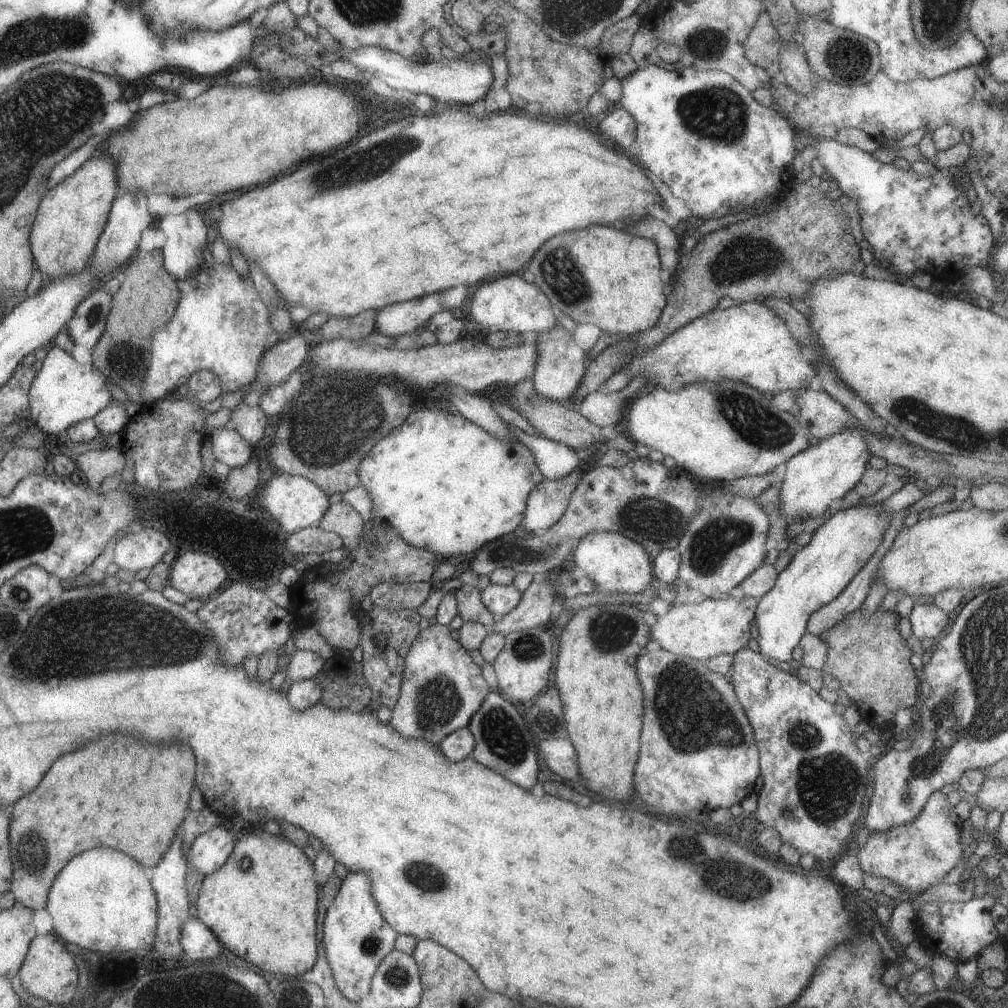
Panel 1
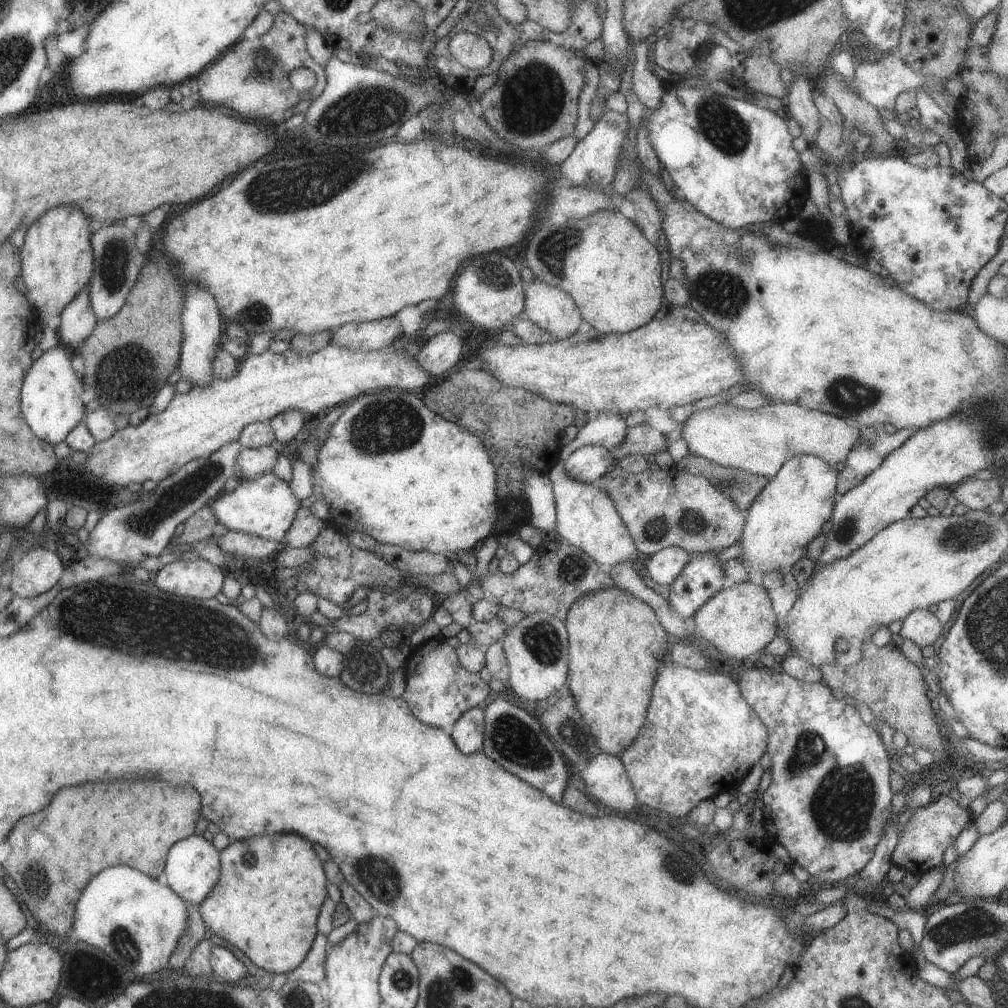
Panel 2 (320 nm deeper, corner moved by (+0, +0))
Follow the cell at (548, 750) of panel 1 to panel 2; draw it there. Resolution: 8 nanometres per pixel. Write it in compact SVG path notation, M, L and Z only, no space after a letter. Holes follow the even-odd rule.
M601 752L589 758L581 770L581 778L587 786L587 794L613 812L625 816L639 808L640 802L617 755Z

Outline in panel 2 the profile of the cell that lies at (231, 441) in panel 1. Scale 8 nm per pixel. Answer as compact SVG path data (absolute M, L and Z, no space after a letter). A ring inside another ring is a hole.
M270 445L241 449L236 458L235 473L242 479L247 479L253 474L269 473L277 460L277 455L277 451Z

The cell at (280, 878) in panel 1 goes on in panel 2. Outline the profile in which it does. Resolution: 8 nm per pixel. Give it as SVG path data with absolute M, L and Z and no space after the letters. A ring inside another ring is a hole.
M270 834L230 841L219 851L220 873L215 886L198 904L208 933L227 940L239 948L259 968L271 973L288 973L299 966L309 952L316 935L316 920L327 896L326 876L322 862L315 855L311 842L295 834Z

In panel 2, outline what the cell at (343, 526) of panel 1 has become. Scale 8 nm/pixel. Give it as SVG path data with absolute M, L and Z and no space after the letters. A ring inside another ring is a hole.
M299 506L285 533L284 546L307 547L315 540L323 525L323 520L315 518L308 508Z

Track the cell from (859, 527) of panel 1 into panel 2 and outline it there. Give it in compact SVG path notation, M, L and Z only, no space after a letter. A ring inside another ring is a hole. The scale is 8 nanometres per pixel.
M963 409L955 411L950 417L932 422L923 429L913 430L911 436L895 450L886 454L881 464L873 472L865 475L857 486L837 496L830 516L831 529L826 534L824 549L815 562L813 573L827 563L835 562L838 558L851 554L888 524L910 516L912 508L928 490L938 486L951 489L965 479L975 476L978 470L987 469L995 463L994 452L988 445L988 427L991 427L988 418L979 418L978 414L972 413L971 409Z

